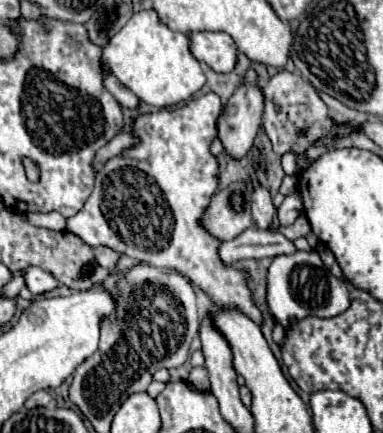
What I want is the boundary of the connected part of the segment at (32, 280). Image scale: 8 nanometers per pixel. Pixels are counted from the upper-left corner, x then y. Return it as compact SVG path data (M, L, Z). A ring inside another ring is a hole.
M36 266L26 268L24 280L26 280L26 288L28 288L34 296L44 294L44 292L50 292L50 290L54 290L54 288L58 286L58 282L56 282L56 278L54 278L52 274L48 274L46 270L36 268Z

